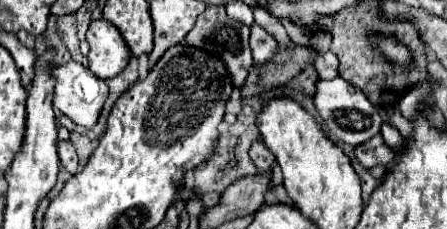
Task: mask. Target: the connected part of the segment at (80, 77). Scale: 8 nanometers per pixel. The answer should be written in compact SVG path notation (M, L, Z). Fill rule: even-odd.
M77 61L57 65L53 69L53 75L57 77L57 85L55 85L55 93L53 93L53 105L63 115L67 115L73 123L77 123L77 125L81 125L85 129L91 129L97 123L97 119L101 115L101 109L103 109L103 103L105 103L105 99L109 95L107 83L97 79L87 67L83 67Z

